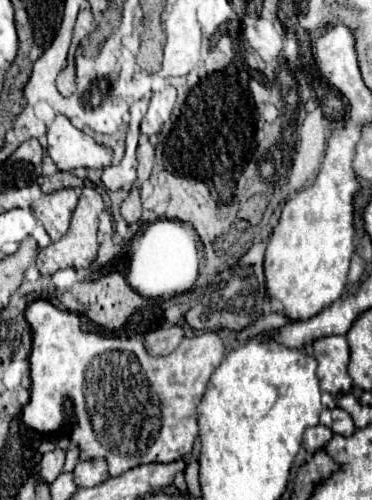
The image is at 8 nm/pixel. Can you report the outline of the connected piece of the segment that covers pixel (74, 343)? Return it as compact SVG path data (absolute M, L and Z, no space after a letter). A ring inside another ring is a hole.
M49 300L31 302L25 310L25 318L33 334L33 350L29 356L31 402L23 408L23 422L27 426L39 432L59 428L63 424L63 400L71 400L77 422L69 440L79 448L81 460L107 460L109 476L121 476L139 464L175 462L191 454L193 440L197 436L197 404L207 390L211 372L215 372L225 356L225 342L217 332L203 332L193 338L183 338L175 352L153 358L145 350L143 336L105 337L83 332L77 314L63 312ZM89 395L95 399L93 412L86 404Z

